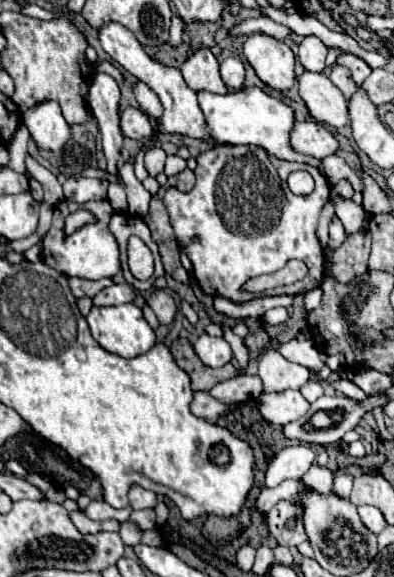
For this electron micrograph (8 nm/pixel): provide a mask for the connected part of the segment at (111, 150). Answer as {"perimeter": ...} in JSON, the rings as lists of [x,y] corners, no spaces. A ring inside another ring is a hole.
{"perimeter":[[[96,73],[88,93],[88,107],[92,115],[98,119],[104,155],[108,159],[108,173],[116,175],[116,163],[120,159],[120,151],[124,145],[124,137],[120,131],[120,89],[116,81],[105,73]]]}

